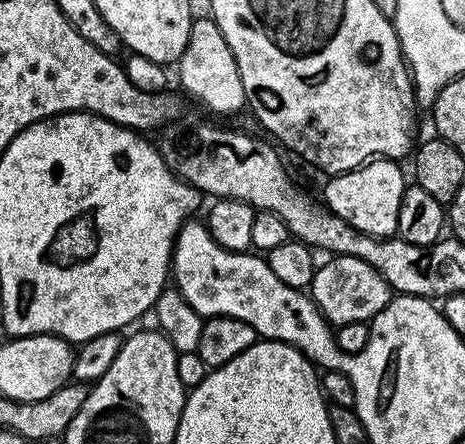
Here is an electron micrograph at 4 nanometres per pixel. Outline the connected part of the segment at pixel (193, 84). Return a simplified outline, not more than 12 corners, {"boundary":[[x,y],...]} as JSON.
{"boundary":[[213,18],[195,19],[176,71],[214,112],[247,107],[236,58]]}

